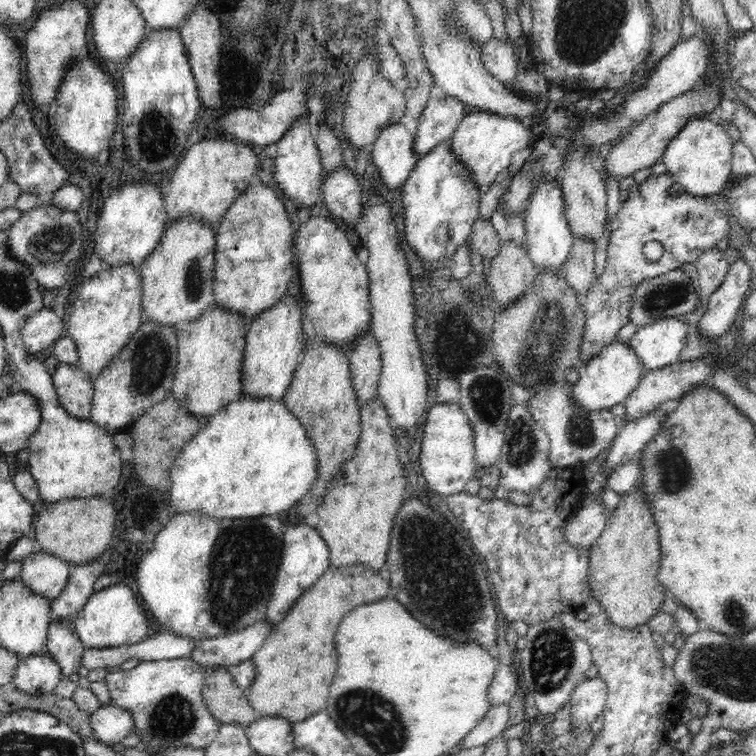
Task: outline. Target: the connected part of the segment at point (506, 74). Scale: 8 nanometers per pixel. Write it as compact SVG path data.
M488 39L481 45L481 61L488 73L502 84L515 81L521 68L514 49L499 39Z

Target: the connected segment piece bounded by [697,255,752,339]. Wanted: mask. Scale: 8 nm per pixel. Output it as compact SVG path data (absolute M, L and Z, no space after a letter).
M738 255L722 284L710 295L707 310L697 324L702 337L718 339L734 325L736 314L745 305L744 296L750 288L751 273L746 259Z

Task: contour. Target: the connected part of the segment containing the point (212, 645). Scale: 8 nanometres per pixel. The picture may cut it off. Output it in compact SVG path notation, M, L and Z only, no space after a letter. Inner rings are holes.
M262 620L224 637L200 639L189 657L203 668L227 668L251 658L273 630L272 625Z

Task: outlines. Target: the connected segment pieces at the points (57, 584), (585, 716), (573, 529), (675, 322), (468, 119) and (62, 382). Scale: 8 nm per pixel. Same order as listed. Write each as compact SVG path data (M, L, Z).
M37 550L22 561L19 578L32 594L52 602L64 592L70 569L64 560Z
M603 678L584 679L574 690L570 704L569 734L572 739L588 732L590 725L601 715L608 696L608 687Z
M588 493L571 521L561 528L563 538L578 549L590 550L604 530L606 521L600 493Z
M676 316L662 318L636 329L627 343L648 371L679 361L690 330L688 323Z
M490 112L465 115L453 132L452 153L471 172L475 183L483 192L498 178L498 174L511 164L512 157L526 150L532 140L532 131L512 117L500 117Z
M60 364L52 382L64 410L74 418L89 420L93 401L93 381L76 365Z

